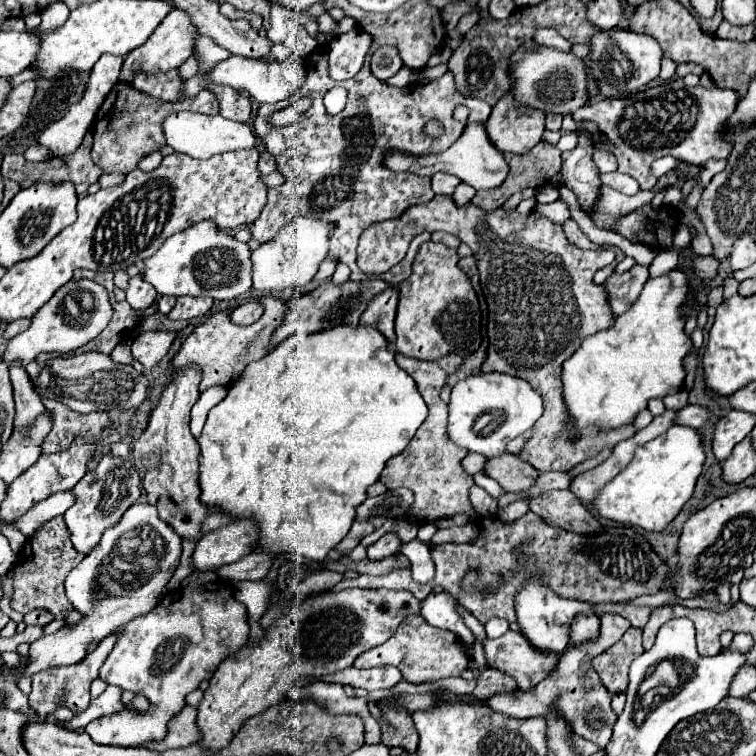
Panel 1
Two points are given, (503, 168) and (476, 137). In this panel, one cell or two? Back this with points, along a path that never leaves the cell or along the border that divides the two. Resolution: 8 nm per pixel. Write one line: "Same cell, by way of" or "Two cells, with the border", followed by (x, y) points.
Same cell, by way of (487, 153)

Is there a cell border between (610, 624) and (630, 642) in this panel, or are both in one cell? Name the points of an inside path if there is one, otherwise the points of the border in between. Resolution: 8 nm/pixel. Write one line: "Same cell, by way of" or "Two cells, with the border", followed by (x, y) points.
Two cells, with the border (612, 695), (603, 685), (592, 662), (597, 655), (606, 651), (623, 637), (632, 626)

